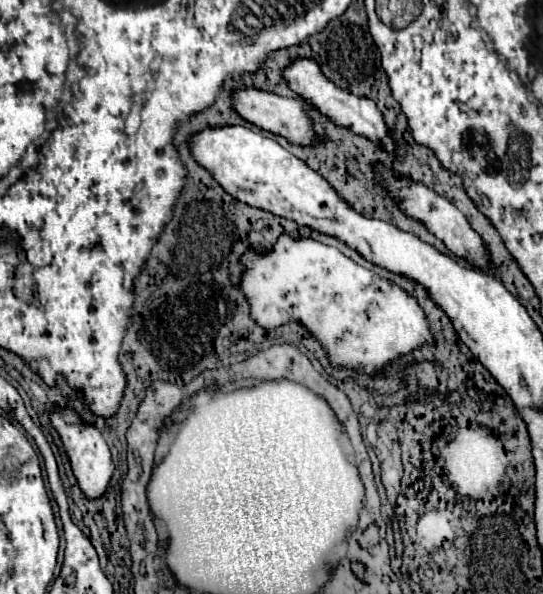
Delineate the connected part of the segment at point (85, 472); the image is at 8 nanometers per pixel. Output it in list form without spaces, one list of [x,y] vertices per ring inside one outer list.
[[[71,409],[55,411],[51,415],[51,423],[57,429],[57,433],[61,435],[65,453],[69,455],[69,461],[71,461],[73,475],[77,477],[77,483],[79,483],[81,491],[85,493],[85,497],[87,499],[99,499],[99,497],[103,497],[105,491],[107,491],[107,487],[109,487],[111,475],[115,471],[115,465],[111,461],[111,451],[109,451],[105,439],[101,437],[101,433],[93,425],[85,425],[79,419],[79,415],[75,411],[71,411]]]

